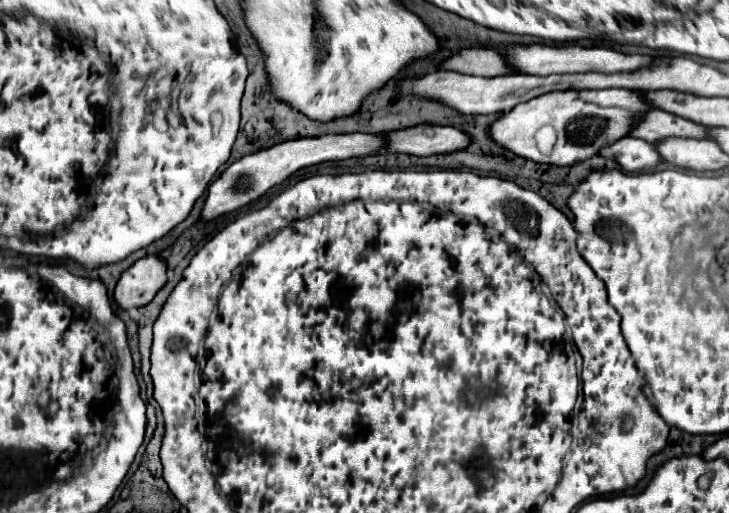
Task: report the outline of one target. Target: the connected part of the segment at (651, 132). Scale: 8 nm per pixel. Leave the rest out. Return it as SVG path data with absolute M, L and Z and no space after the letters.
M652 110L632 132L632 136L646 142L662 142L666 138L708 138L708 130L702 124L696 124L682 116L664 110Z

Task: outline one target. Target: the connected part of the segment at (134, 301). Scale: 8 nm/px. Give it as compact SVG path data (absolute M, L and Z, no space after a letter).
M156 256L140 258L118 280L114 300L120 308L146 306L166 282L166 264Z

